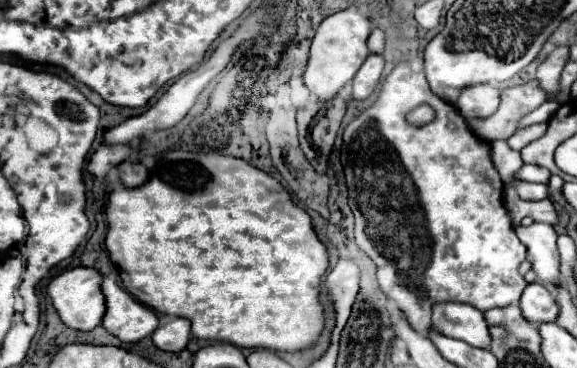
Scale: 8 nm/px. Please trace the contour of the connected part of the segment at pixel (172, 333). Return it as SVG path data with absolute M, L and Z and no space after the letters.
M174 317L162 323L154 333L152 341L162 351L182 351L190 341L190 321L184 317Z

